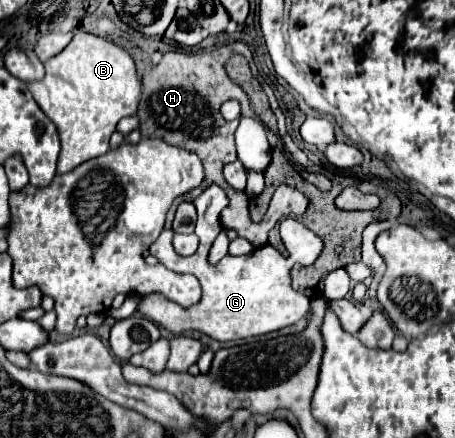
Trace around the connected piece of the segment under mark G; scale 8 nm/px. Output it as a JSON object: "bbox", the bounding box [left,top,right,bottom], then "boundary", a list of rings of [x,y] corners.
{"bbox":[137,229,309,341],"boundary":[[[164,229],[157,241],[151,245],[149,253],[157,257],[157,261],[171,271],[195,275],[203,287],[201,301],[191,307],[181,307],[169,301],[165,295],[149,293],[149,295],[141,295],[137,305],[137,311],[141,315],[165,327],[169,333],[179,335],[185,331],[201,331],[217,341],[237,341],[289,327],[309,311],[309,297],[291,287],[289,271],[293,267],[293,261],[289,257],[283,257],[275,247],[271,245],[261,247],[265,249],[265,255],[253,251],[247,263],[233,263],[229,259],[221,259],[219,263],[211,265],[207,261],[207,255],[217,235],[217,229],[213,229],[211,235],[209,233],[201,235],[199,249],[191,257],[183,257],[175,253],[172,245],[173,234],[171,229]]]}

